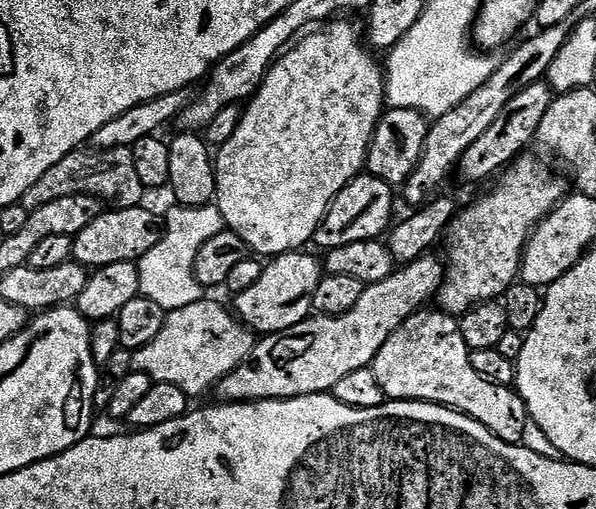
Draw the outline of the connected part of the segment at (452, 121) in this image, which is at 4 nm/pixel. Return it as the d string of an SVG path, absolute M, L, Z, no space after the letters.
M564 22L556 24L552 28L539 30L537 34L524 42L512 55L504 62L502 61L496 68L494 75L478 87L473 95L452 108L442 117L435 118L428 128L427 137L424 141L424 149L418 161L416 169L407 178L402 187L405 201L419 207L425 204L434 190L453 169L459 164L460 157L466 149L475 142L498 119L498 114L506 107L514 95L521 93L526 86L534 84L545 78L550 63L561 49L562 45L571 33L571 24Z

